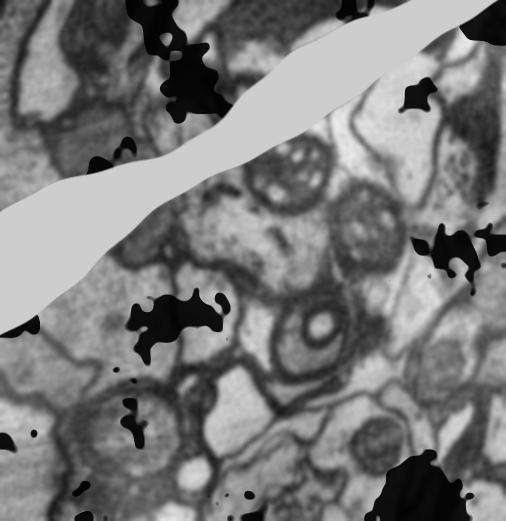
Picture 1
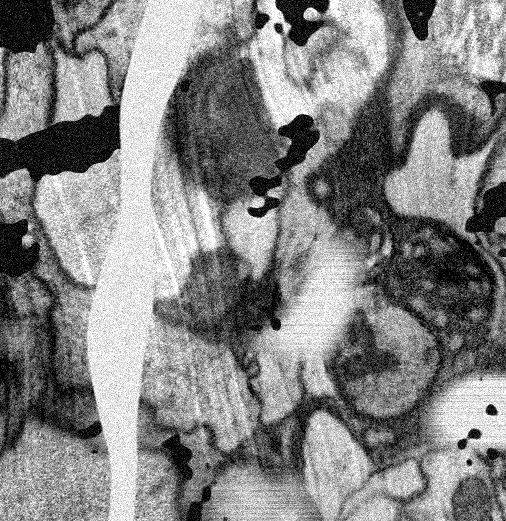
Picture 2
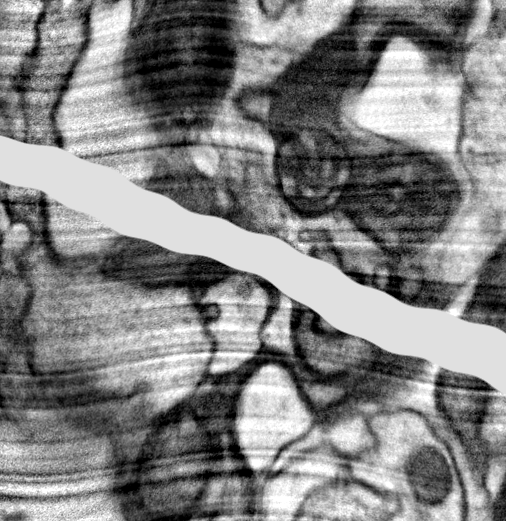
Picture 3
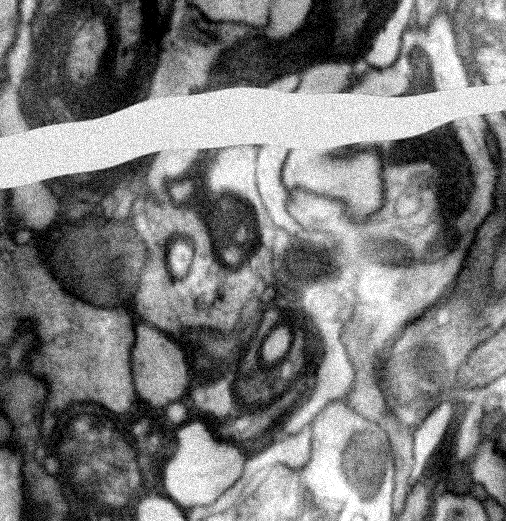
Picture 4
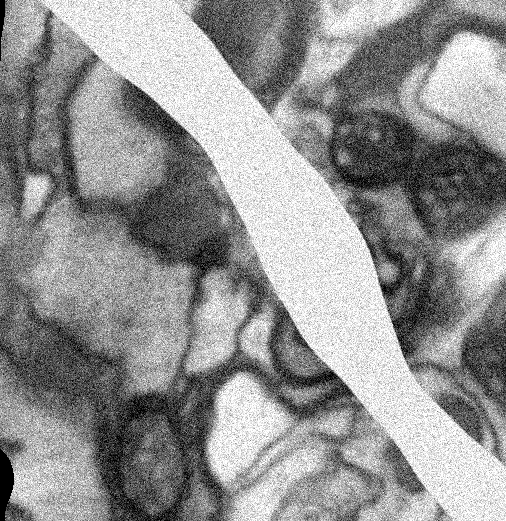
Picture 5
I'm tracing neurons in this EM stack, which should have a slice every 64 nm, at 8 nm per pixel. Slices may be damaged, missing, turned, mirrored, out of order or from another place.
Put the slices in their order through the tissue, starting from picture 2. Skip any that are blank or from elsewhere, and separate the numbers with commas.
2, 3, 5, 1, 4

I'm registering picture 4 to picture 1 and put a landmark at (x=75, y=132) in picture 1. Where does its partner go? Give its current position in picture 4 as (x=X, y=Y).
(x=72, y=247)

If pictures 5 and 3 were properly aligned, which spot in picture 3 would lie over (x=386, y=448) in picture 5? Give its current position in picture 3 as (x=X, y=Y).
(x=398, y=462)

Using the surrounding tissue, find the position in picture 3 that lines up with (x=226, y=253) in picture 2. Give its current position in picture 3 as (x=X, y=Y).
(x=191, y=171)

